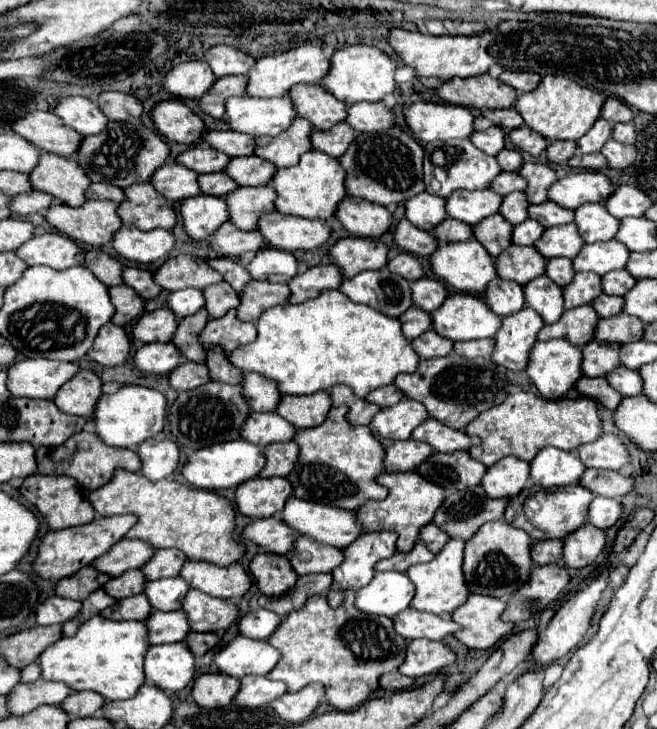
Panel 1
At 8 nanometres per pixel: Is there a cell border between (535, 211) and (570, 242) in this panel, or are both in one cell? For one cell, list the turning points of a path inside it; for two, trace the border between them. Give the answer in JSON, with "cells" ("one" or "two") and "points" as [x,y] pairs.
{"cells":"two","points":[[545,229],[549,228],[550,226],[559,226],[562,224],[573,223]]}

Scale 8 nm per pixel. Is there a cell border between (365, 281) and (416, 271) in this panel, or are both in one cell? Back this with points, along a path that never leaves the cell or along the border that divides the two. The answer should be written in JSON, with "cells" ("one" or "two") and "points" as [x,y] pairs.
{"cells":"two","points":[[385,267],[386,270],[388,270],[388,272],[393,273],[393,275],[402,276],[402,278],[409,280],[411,283]]}

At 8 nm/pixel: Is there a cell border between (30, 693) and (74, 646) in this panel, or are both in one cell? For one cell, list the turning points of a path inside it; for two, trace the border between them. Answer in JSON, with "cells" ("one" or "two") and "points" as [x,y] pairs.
{"cells":"two","points":[[41,677],[47,681],[63,682],[64,684],[66,684],[66,686],[68,686],[68,688],[71,688],[71,691]]}

